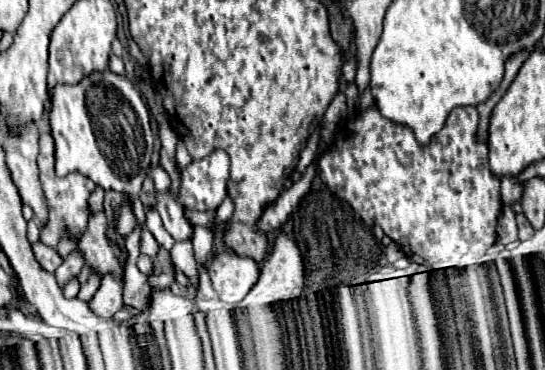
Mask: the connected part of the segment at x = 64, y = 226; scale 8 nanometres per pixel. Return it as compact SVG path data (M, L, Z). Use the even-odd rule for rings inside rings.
M45 121L39 123L39 177L41 177L41 185L43 185L43 193L47 199L47 207L49 207L49 221L41 231L41 243L57 247L61 237L71 237L71 235L79 235L85 231L87 227L87 219L89 219L89 207L87 207L87 199L91 195L91 191L95 189L95 183L91 183L91 179L79 175L79 173L69 173L67 177L57 177L53 163L55 163L55 145L51 139L51 131L47 127Z

